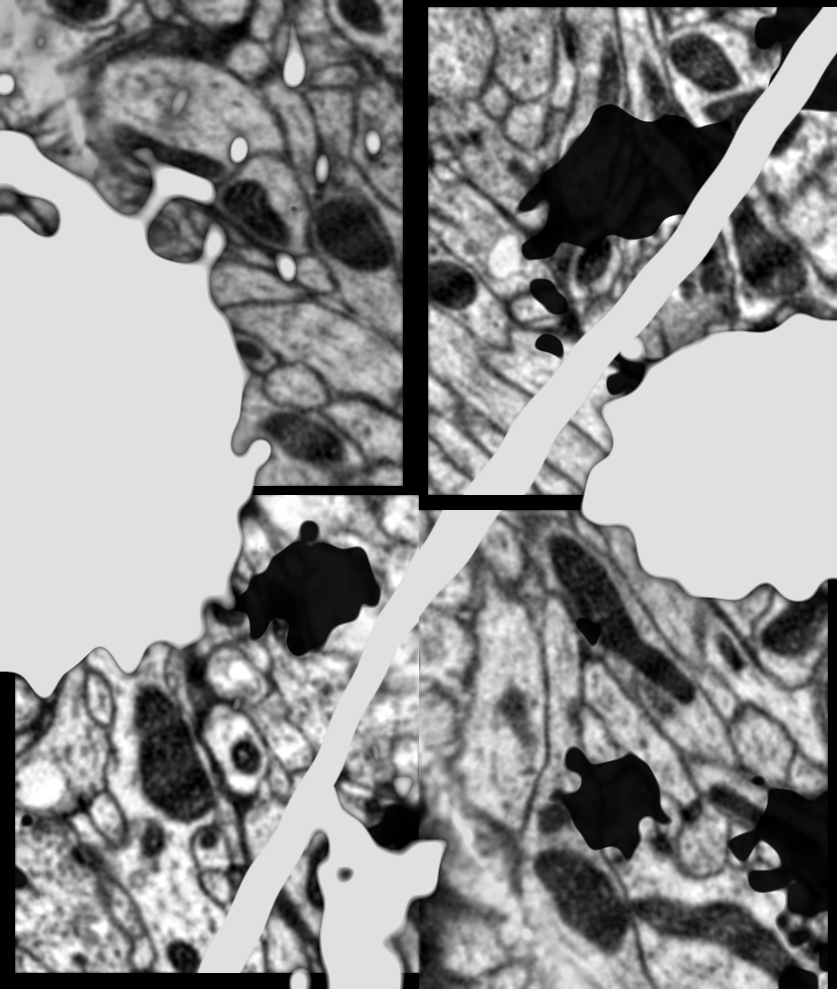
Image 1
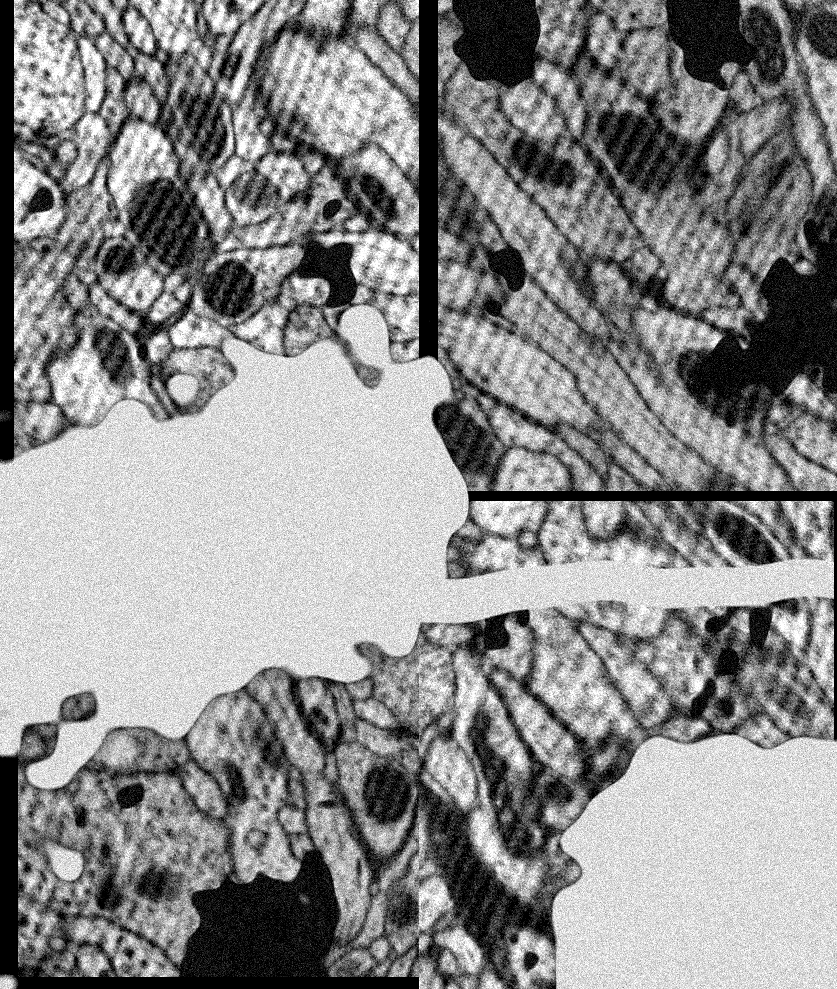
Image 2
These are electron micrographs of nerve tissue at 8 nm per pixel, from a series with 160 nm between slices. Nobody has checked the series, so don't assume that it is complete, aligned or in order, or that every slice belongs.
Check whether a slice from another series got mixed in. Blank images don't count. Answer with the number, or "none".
none

